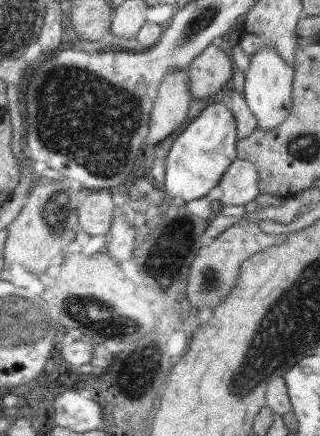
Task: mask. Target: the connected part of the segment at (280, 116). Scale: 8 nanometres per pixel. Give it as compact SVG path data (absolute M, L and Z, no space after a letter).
M267 44L260 47L251 57L244 83L244 98L258 119L259 128L272 130L290 114L292 106L292 83L294 69L279 55L279 52Z

